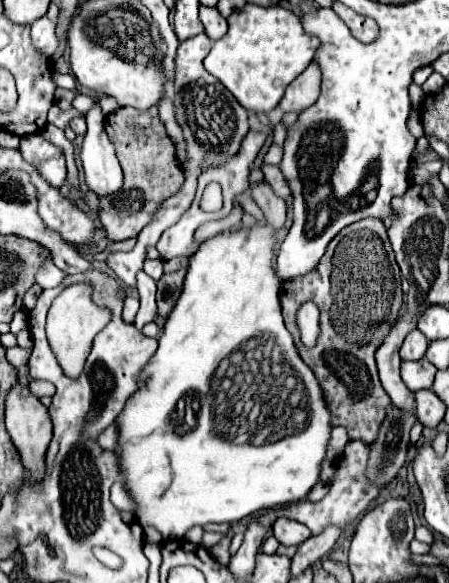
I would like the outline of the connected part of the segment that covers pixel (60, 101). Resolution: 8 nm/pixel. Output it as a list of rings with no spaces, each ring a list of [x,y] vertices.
[[[56,89],[56,93],[54,93],[54,103],[62,109],[62,111],[66,111],[66,109],[70,109],[72,107],[72,101],[74,101],[74,97],[78,95],[78,91],[74,89],[74,91],[66,91],[66,89]]]

